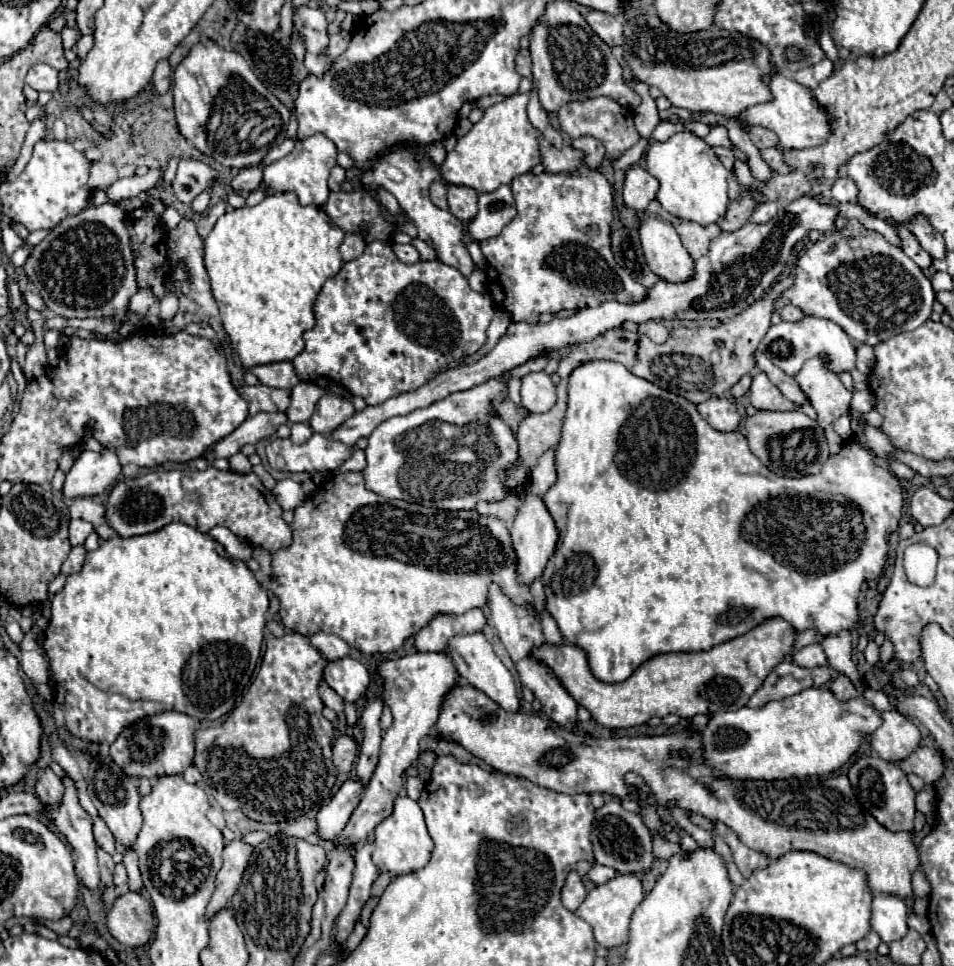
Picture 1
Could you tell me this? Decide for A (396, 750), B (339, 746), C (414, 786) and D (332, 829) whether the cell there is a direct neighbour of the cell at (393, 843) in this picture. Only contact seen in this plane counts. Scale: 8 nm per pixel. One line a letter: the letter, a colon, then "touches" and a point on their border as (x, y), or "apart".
A: touches (386, 817)
B: apart
C: touches (412, 797)
D: apart

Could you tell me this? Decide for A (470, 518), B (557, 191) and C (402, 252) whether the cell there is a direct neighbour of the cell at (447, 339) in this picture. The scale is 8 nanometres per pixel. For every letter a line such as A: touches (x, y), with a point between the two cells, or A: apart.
A: apart
B: touches (491, 299)
C: touches (399, 258)

